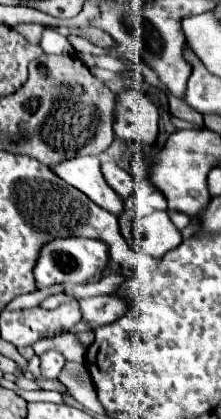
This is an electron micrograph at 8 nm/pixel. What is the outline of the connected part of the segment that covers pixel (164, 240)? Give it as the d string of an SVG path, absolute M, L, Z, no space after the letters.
M154 211L144 217L144 229L148 245L136 245L138 251L148 253L150 257L162 257L170 249L178 247L182 237L180 231L174 227L174 223L168 217L168 211Z

